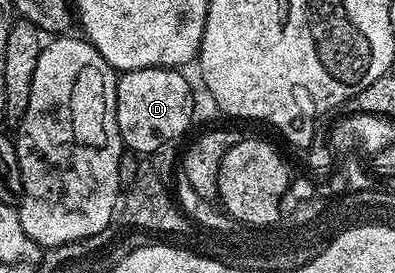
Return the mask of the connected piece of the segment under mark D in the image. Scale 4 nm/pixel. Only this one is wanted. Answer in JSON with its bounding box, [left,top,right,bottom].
[116,67,194,156]

